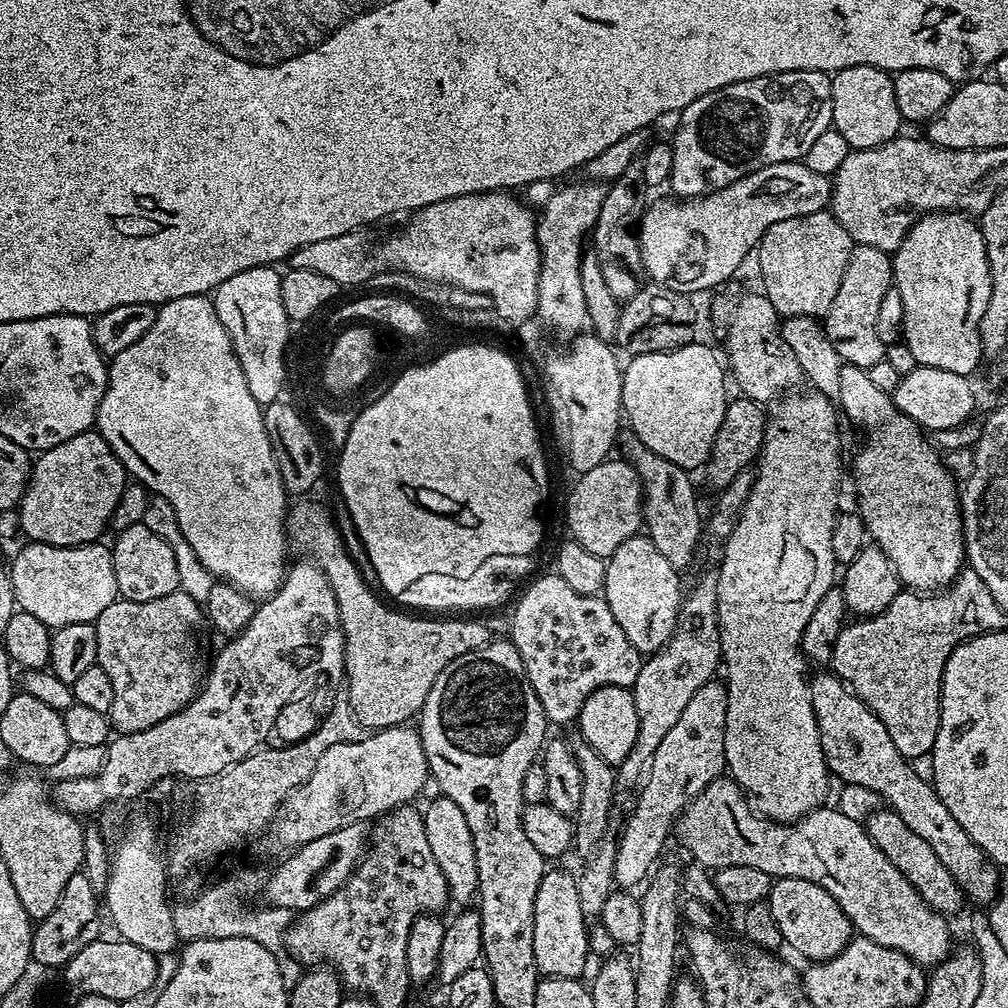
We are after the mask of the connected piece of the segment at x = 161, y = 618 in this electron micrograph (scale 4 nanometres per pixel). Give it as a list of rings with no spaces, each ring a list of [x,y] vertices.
[[[177,590],[174,594],[166,594],[166,598],[154,598],[151,602],[130,602],[123,598],[117,598],[110,606],[106,606],[106,610],[102,610],[102,614],[98,614],[98,618],[94,621],[96,633],[98,634],[98,654],[96,655],[96,663],[102,666],[102,670],[106,670],[110,682],[114,685],[114,706],[110,706],[107,717],[111,727],[117,733],[142,731],[148,727],[154,726],[163,719],[170,718],[175,712],[184,710],[185,707],[198,693],[198,680],[196,684],[196,648],[192,645],[192,635],[196,632],[196,623],[202,620],[202,604],[201,601],[190,598],[190,594]]]

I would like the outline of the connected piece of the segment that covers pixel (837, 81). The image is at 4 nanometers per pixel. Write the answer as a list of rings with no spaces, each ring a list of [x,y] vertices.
[[[850,66],[832,76],[832,127],[846,138],[849,149],[877,148],[901,131],[898,102],[894,99],[894,76],[874,66]]]

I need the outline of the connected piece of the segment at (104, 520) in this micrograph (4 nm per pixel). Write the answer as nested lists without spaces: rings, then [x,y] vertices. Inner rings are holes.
[[[89,430],[54,446],[50,450],[39,453],[32,465],[32,475],[20,499],[18,511],[20,516],[20,532],[28,535],[29,541],[50,546],[78,546],[90,544],[101,539],[100,536],[109,527],[114,506],[118,506],[118,498],[122,498],[122,490],[126,483],[126,473],[122,462],[110,450],[110,446],[99,432]]]

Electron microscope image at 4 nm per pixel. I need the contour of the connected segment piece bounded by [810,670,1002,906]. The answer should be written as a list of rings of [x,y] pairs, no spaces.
[[[820,670],[810,680],[814,718],[818,722],[818,734],[822,742],[822,754],[828,764],[829,773],[848,784],[857,784],[876,796],[885,800],[887,807],[920,835],[938,854],[942,866],[950,870],[957,886],[964,891],[965,897],[976,904],[991,905],[1000,891],[1002,883],[1001,869],[992,863],[992,859],[958,826],[958,818],[942,806],[942,798],[938,798],[936,789],[931,783],[918,774],[914,774],[911,763],[894,746],[890,739],[890,730],[882,726],[882,722],[858,698],[855,692],[831,670]]]

